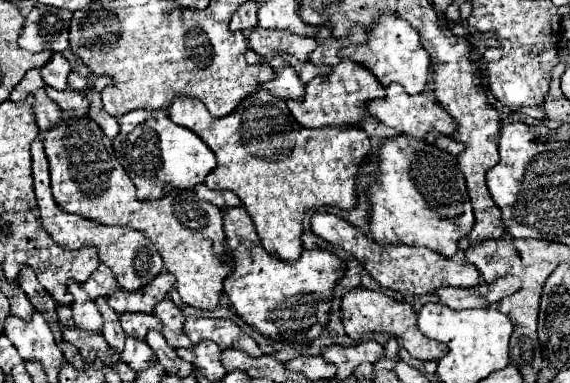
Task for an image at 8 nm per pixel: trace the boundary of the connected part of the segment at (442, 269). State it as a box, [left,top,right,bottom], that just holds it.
[312,213,480,295]

